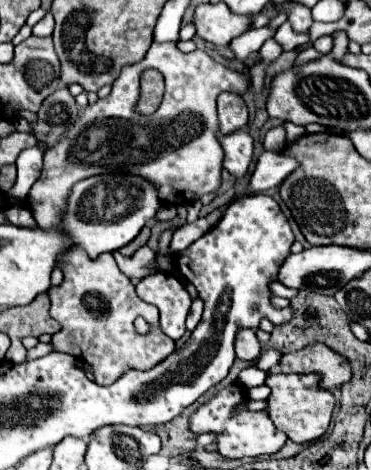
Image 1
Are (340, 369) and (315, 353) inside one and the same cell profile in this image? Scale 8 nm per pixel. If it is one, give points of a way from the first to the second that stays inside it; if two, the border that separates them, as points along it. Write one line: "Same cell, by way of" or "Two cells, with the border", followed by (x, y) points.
Same cell, by way of (327, 365)

